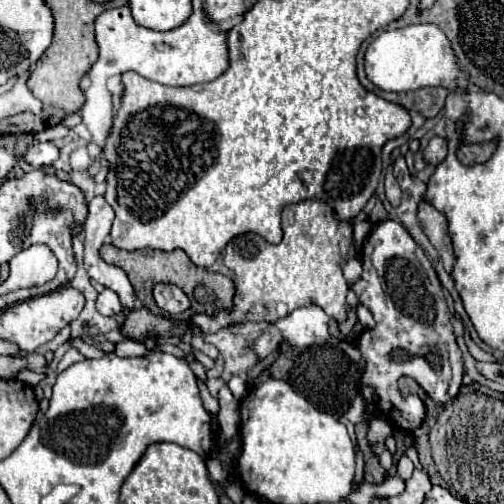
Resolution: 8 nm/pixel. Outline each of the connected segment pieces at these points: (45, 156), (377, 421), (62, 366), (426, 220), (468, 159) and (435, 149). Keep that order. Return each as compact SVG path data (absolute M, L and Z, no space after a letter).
M44 142L44 144L30 144L28 150L22 156L30 166L38 168L38 166L50 166L56 158L58 158L58 148L52 142Z
M374 418L374 422L370 424L370 432L368 432L368 442L384 442L384 438L392 434L392 426L388 420L382 418Z
M70 348L70 350L62 356L62 360L60 360L60 364L58 364L58 372L66 370L68 366L72 366L72 364L76 364L76 362L82 362L82 360L84 360L84 356L82 356L76 348Z
M422 202L420 210L418 210L418 218L420 218L420 224L422 224L426 236L430 238L430 242L440 252L442 262L444 262L444 270L448 274L452 274L452 268L454 268L454 248L452 248L452 238L448 234L448 222L446 222L444 214L434 210L428 202Z
M486 142L486 144L462 144L458 148L458 160L462 164L480 164L480 162L486 162L492 152L496 148L496 142Z
M434 136L428 142L426 150L424 150L424 160L428 164L434 164L436 166L436 164L440 164L446 158L446 150L448 150L448 142L444 138L440 138L440 136Z

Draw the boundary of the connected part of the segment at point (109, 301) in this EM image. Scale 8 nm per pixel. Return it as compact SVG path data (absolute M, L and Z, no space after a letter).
M102 290L98 294L98 300L96 300L96 310L102 314L102 316L114 316L118 312L122 312L122 306L118 302L118 296L112 292L112 290Z

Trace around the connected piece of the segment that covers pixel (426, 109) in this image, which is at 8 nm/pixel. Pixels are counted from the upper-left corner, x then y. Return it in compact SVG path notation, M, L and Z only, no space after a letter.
M358 72L356 76L368 92L372 92L372 94L388 100L388 102L400 104L406 110L416 110L424 118L434 118L438 112L438 106L444 106L444 98L446 98L444 88L420 88L414 92L382 92L364 76L364 72Z

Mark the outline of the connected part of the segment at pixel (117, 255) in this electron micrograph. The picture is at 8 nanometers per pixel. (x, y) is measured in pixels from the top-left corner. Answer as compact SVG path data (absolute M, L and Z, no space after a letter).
M106 244L102 246L100 250L102 258L108 262L108 264L114 264L118 268L122 268L132 286L134 286L134 292L136 292L136 298L146 306L150 308L152 312L160 314L154 298L152 298L152 286L156 282L170 282L170 284L176 284L178 288L184 290L186 296L192 296L192 290L194 286L202 284L202 286L208 286L208 288L214 288L214 294L218 296L218 308L230 308L232 306L232 296L234 296L234 282L224 276L224 274L216 274L216 272L210 272L206 268L200 268L196 264L192 264L192 260L186 256L184 250L172 250L172 252L164 252L164 250L152 250L152 248L144 248L144 250L134 250L134 252L128 252L128 250L120 250L116 248L114 244Z

